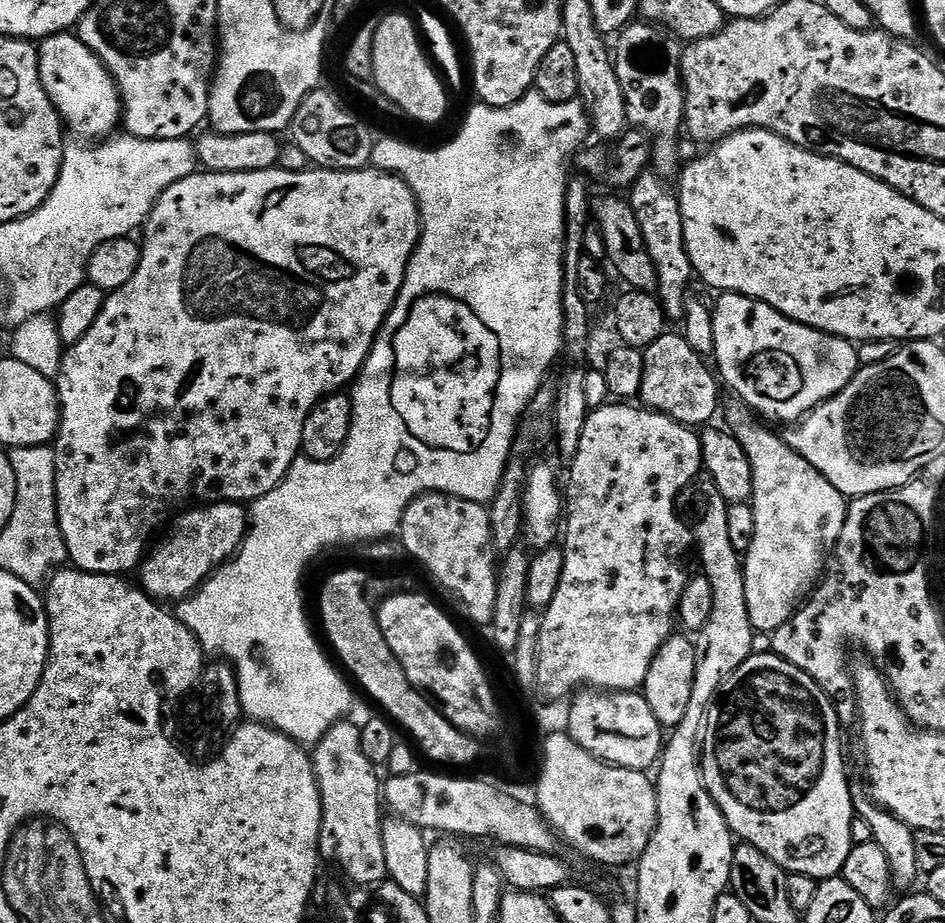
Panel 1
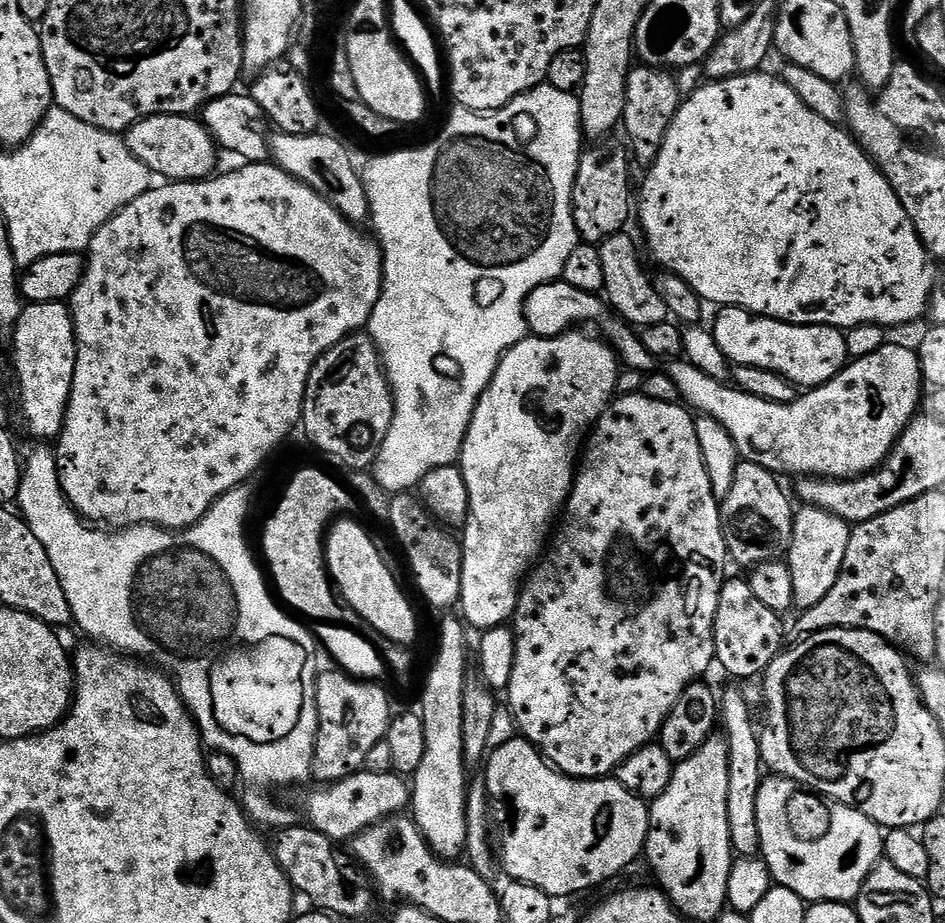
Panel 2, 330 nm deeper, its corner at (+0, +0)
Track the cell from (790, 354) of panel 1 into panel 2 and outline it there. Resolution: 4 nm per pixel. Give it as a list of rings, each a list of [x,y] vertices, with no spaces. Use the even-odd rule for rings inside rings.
[[[721,307],[716,321],[710,324],[718,346],[733,365],[758,366],[762,370],[777,372],[791,384],[804,390],[833,380],[849,363],[850,357],[844,341],[845,333],[828,324],[787,324],[784,320],[771,320],[768,316],[755,316],[745,308]]]

